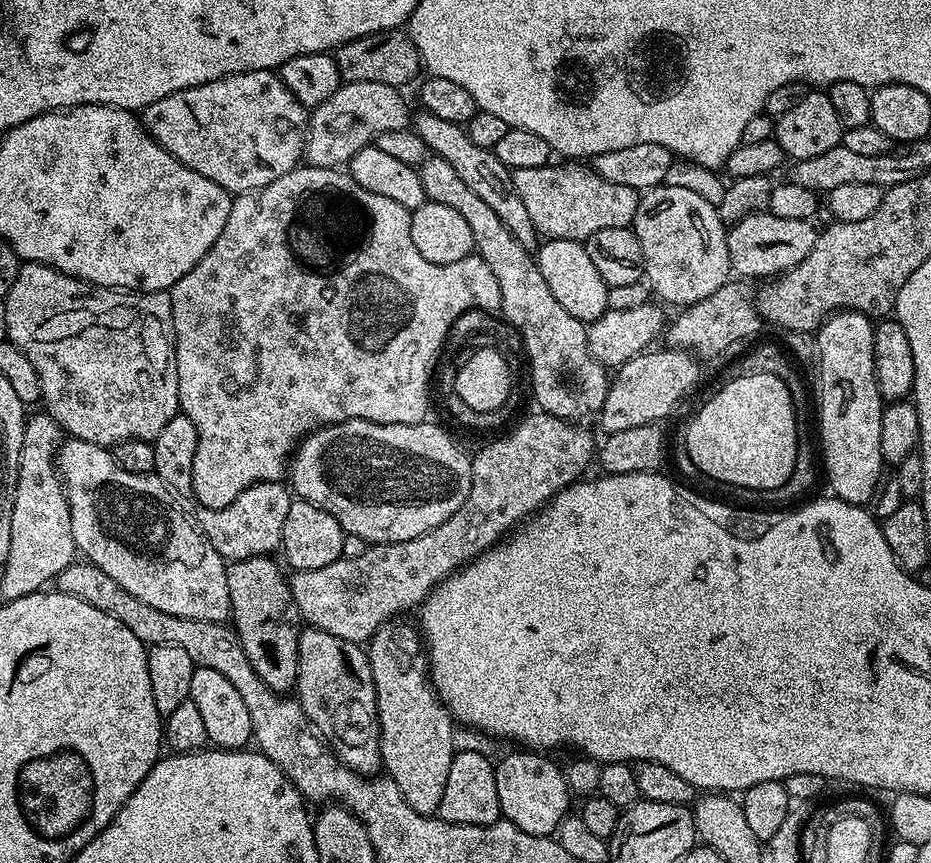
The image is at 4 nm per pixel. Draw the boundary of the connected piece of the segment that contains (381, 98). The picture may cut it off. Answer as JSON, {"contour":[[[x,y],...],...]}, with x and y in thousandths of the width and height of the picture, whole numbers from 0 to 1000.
{"contour":[[[410,95],[366,96],[365,102],[350,118],[334,126],[331,137],[331,156],[327,160],[327,181],[337,195],[364,196],[373,191],[385,174],[396,170],[406,155],[415,151],[435,151],[440,144],[438,121],[430,112],[430,102]]]}

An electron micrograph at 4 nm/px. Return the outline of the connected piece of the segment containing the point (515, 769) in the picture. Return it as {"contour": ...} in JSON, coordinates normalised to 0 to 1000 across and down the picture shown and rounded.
{"contour":[[[550,869],[554,871],[550,871],[547,876],[541,876],[535,884],[532,886],[533,891],[533,905],[535,906],[535,929],[537,930],[537,943],[540,949],[546,950],[552,957],[556,957],[556,962],[565,962],[565,966],[569,966],[570,969],[593,969],[594,965],[598,963],[602,958],[602,954],[606,951],[606,947],[611,944],[612,937],[610,936],[614,932],[614,926],[617,926],[615,919],[612,917],[610,911],[610,900],[608,898],[607,891],[605,889],[600,890],[599,886],[596,885],[595,882],[592,881],[592,875],[581,874],[576,869]]]}

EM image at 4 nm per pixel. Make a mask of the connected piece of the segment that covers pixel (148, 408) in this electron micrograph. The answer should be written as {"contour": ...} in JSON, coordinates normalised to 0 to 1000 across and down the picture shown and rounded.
{"contour":[[[38,304],[23,305],[19,327],[11,331],[11,341],[3,344],[6,355],[6,382],[9,393],[28,415],[32,415],[32,424],[41,429],[43,439],[43,463],[48,468],[50,481],[55,482],[74,506],[91,510],[98,514],[124,517],[136,510],[166,511],[168,504],[175,498],[178,489],[193,477],[191,461],[191,429],[189,428],[189,404],[185,388],[185,345],[180,338],[148,338],[145,336],[126,336],[107,334],[104,329],[95,329],[78,320],[56,311],[53,306]]]}

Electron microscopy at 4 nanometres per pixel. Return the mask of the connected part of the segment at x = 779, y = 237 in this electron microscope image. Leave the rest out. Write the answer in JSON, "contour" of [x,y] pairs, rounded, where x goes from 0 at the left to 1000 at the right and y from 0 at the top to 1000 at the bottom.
{"contour":[[[811,246],[797,253],[792,260],[781,265],[782,305],[785,314],[795,320],[821,320],[832,322],[840,315],[846,315],[857,304],[874,290],[874,280],[879,272],[872,255],[857,253],[836,253],[831,247]]]}

